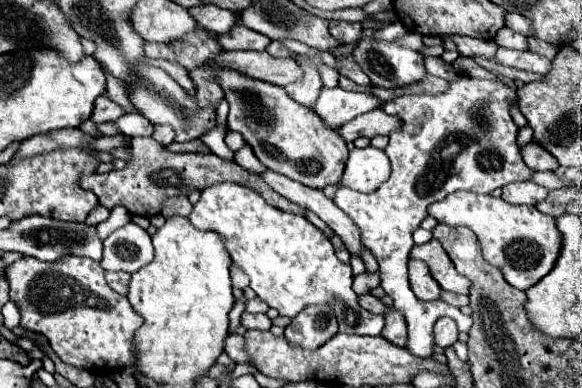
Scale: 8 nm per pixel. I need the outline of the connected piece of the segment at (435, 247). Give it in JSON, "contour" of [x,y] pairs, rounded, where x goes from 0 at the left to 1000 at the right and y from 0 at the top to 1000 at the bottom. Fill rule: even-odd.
{"contour":[[[741,619],[734,629],[713,634],[706,644],[706,665],[710,670],[727,670],[737,686],[741,711],[754,727],[754,737],[768,753],[782,753],[782,758],[806,758],[806,716],[792,711],[778,675],[771,670],[768,649],[761,644],[761,634],[754,629],[754,619]]]}

